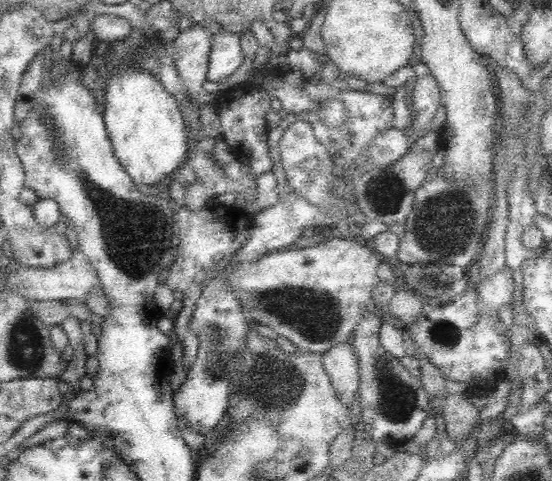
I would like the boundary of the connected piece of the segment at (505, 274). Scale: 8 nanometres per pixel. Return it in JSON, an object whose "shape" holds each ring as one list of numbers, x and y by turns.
{"shape":[[504,264,504,268,500,272,494,272,492,276,474,284,486,312,498,312,498,308,502,308,504,304,508,304,512,300,512,294,514,294,512,274,514,274,514,270,508,264]]}

